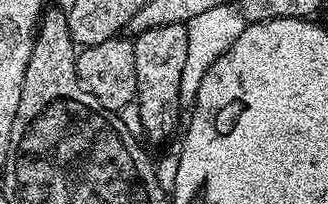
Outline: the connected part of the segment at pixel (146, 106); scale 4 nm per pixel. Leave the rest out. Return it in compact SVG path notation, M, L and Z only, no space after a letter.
M184 24L156 26L152 30L144 30L133 37L136 50L136 103L140 122L141 135L147 136L154 144L162 144L178 128L178 108L183 107L180 98L180 78L184 75L184 61L188 58L188 30Z

